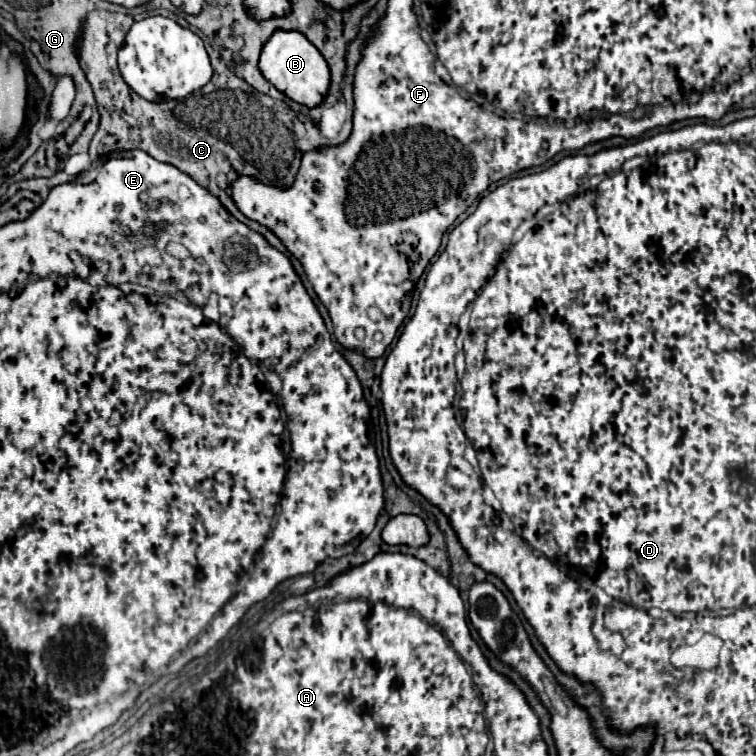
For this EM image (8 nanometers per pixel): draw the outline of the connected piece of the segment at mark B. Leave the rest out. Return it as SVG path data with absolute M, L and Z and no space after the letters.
M277 30L269 38L269 42L263 46L259 70L287 98L291 98L307 108L319 106L329 92L329 84L331 84L329 66L327 66L325 58L321 58L321 52L301 32Z

